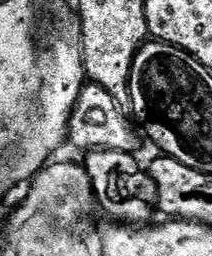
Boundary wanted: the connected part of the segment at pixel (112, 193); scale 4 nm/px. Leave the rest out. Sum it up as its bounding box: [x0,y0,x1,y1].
[85,148,157,226]

